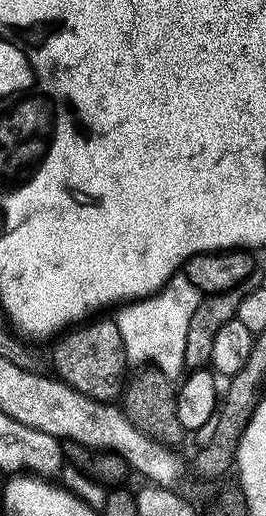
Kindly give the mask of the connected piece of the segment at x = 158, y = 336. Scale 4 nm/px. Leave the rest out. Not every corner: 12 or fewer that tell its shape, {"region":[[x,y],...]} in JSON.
{"region":[[174,275],[122,304],[126,362],[186,372],[187,326],[202,296]]}

